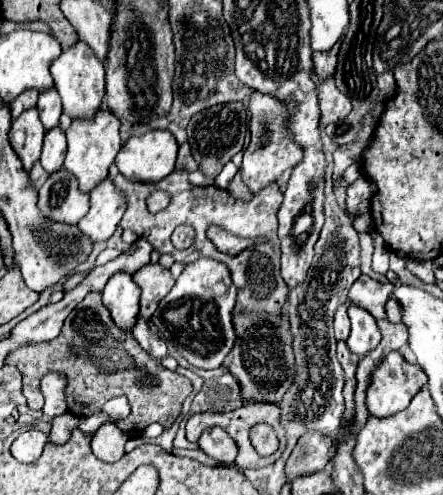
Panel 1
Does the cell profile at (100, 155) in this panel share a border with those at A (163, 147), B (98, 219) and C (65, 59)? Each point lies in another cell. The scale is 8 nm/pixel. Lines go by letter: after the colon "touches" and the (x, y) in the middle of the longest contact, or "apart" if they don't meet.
A: touches (117, 153)
B: touches (98, 183)
C: touches (88, 119)

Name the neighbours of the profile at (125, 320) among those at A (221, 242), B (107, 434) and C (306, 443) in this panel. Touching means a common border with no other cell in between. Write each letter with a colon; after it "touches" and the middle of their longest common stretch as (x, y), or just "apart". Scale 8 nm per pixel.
A: apart
B: apart
C: apart

